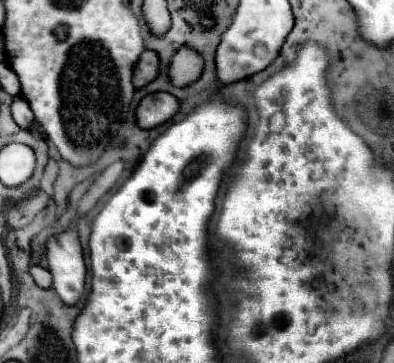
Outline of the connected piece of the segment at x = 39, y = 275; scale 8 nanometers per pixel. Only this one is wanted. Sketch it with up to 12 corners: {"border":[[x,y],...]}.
{"border":[[31,266],[29,272],[37,286],[49,288],[51,274],[41,266]]}

